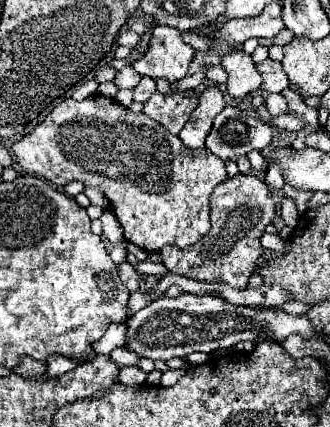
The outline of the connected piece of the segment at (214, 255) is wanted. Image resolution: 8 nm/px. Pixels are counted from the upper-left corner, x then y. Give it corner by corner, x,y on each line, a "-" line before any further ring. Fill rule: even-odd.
237,174
221,182
211,192
211,230
195,244
179,250
165,246
161,250
163,264
173,272
197,282
225,282
233,288
245,288
251,274
255,274
263,246
259,238
267,224
273,222
275,202
263,180
257,176

